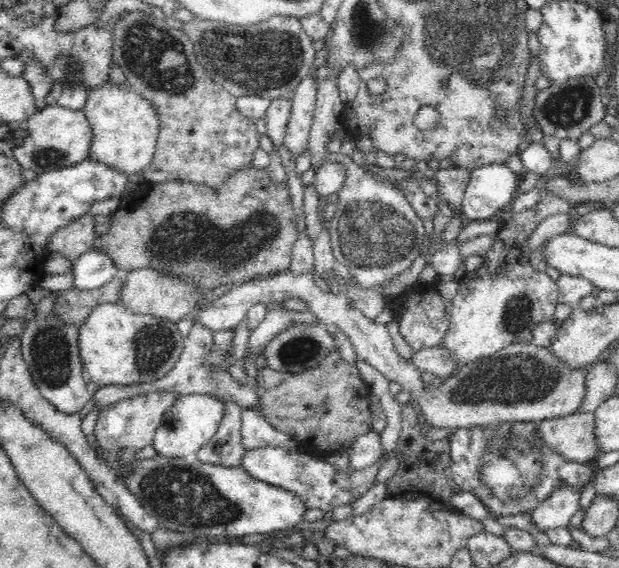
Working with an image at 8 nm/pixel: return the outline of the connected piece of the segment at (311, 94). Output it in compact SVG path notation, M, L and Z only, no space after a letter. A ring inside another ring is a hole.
M311 74L292 94L291 120L287 126L287 136L283 146L287 146L296 159L308 150L308 138L314 118L318 88L319 85L315 83L315 77Z

